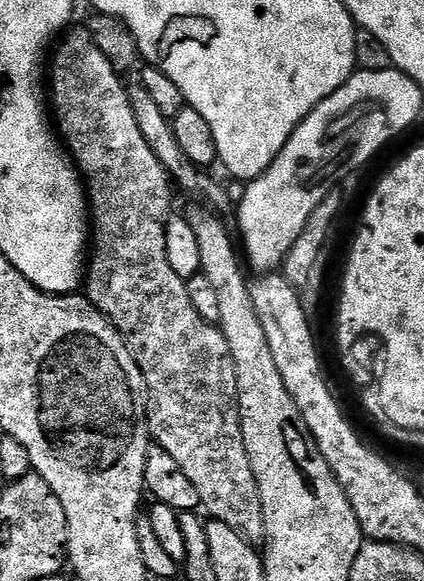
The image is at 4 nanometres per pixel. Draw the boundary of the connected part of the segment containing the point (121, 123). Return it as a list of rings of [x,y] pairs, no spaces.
[[[86,28],[71,30],[69,29],[63,35],[63,38],[65,37],[64,43],[60,47],[58,47],[59,45],[55,47],[55,50],[57,49],[56,59],[53,62],[51,59],[50,62],[50,106],[51,109],[52,106],[56,109],[55,129],[58,131],[59,137],[62,139],[77,171],[82,175],[90,207],[90,261],[86,266],[86,297],[108,317],[109,322],[116,327],[116,331],[123,336],[124,343],[128,345],[128,351],[131,352],[133,360],[136,361],[142,372],[144,377],[143,389],[148,390],[149,396],[152,397],[153,410],[147,411],[146,417],[148,429],[155,445],[166,448],[166,452],[170,452],[170,456],[174,456],[174,460],[180,465],[182,472],[186,472],[190,484],[194,484],[194,488],[198,488],[200,506],[203,509],[208,509],[209,515],[207,517],[209,519],[225,522],[230,528],[239,531],[244,538],[252,540],[255,534],[257,537],[258,532],[263,531],[264,517],[260,507],[258,484],[254,480],[254,472],[250,468],[250,456],[246,452],[246,444],[240,427],[240,407],[236,401],[236,369],[232,363],[230,348],[226,344],[226,336],[220,331],[219,325],[202,320],[202,316],[198,316],[198,312],[194,312],[194,304],[190,304],[187,281],[180,278],[178,272],[174,272],[174,268],[170,268],[170,260],[166,260],[166,224],[173,213],[173,187],[170,185],[170,175],[158,160],[156,153],[150,148],[148,141],[142,136],[133,99],[130,94],[128,98],[123,84],[120,83],[123,82],[121,75],[116,73],[115,68],[110,64],[110,60],[106,60],[106,56],[102,56],[102,52],[98,52],[98,44],[94,44],[90,40],[90,32]]]

